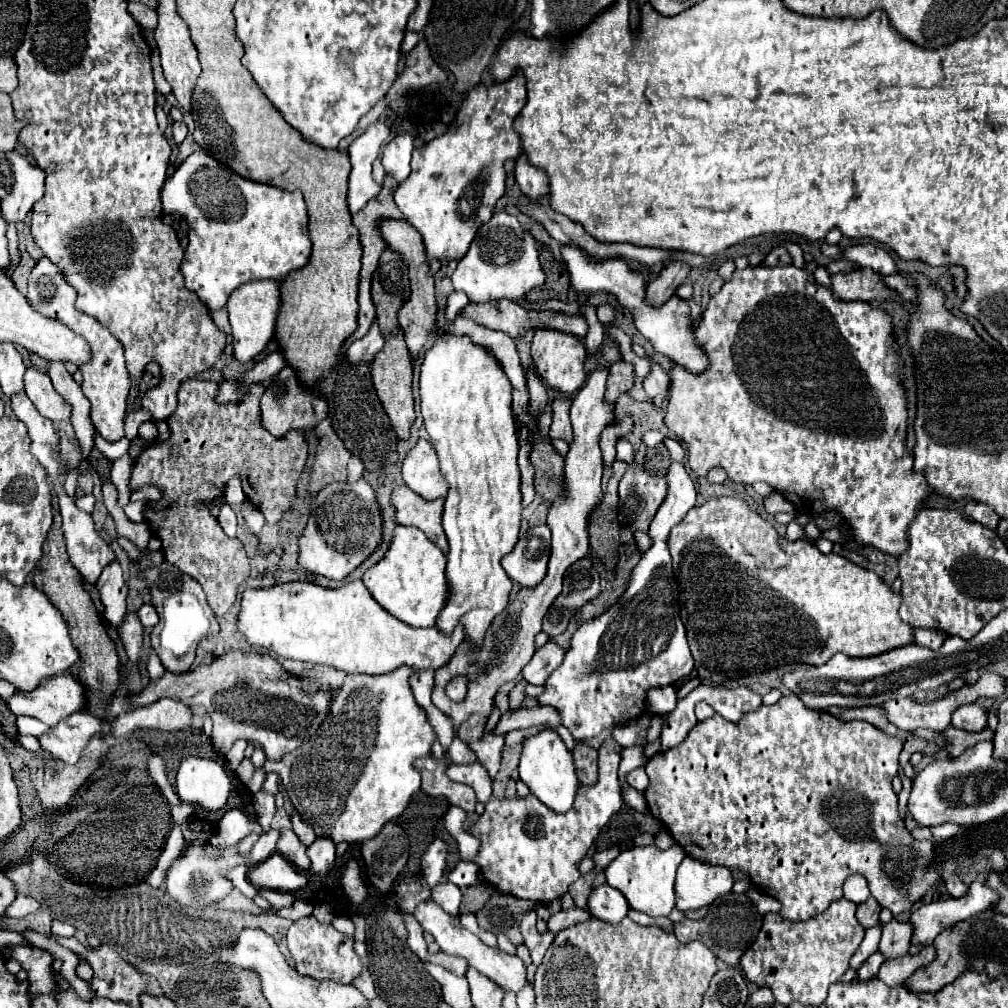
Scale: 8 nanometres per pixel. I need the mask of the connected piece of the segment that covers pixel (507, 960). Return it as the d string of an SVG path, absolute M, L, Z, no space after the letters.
M433 900L423 902L415 908L414 917L420 923L425 932L431 933L435 942L441 946L441 952L451 954L451 956L461 956L469 962L471 968L475 968L477 972L485 974L489 980L493 980L495 984L499 984L503 990L513 990L519 992L521 986L525 984L525 966L517 956L511 956L507 952L501 952L499 948L489 948L485 946L475 934L467 932L461 924L457 916L449 916L445 914Z

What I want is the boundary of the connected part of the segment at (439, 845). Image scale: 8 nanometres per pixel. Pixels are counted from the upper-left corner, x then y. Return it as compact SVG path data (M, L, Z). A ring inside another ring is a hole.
M435 838L431 842L431 846L425 850L421 866L423 866L425 880L431 888L441 882L441 876L443 876L445 864L447 864L447 856L449 856L449 844L441 838Z

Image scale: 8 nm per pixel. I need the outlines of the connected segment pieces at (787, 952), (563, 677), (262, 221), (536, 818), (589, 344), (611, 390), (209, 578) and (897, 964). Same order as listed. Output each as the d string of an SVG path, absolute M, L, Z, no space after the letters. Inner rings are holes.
M841 898L823 914L805 922L789 922L777 914L765 914L755 942L741 956L745 978L759 988L771 988L779 1004L823 1004L829 986L839 982L839 978L849 970L849 960L865 936L865 929L855 920L855 910L857 904Z
M671 462L665 480L669 482L667 496L649 526L653 544L631 570L623 596L601 616L577 628L563 664L549 676L545 692L537 698L539 704L555 706L561 712L563 726L577 742L641 718L651 688L675 684L693 670L685 626L679 618L679 590L673 578L667 536L695 506L697 492L681 462Z
M205 150L191 154L165 180L161 188L161 206L163 214L181 214L189 226L189 244L181 262L181 274L187 290L193 290L209 310L223 308L229 294L243 282L269 278L283 280L291 270L303 268L309 260L311 242L307 230L307 208L301 192L287 192L269 184L245 180Z
M607 738L599 748L599 778L593 786L579 784L575 804L565 814L549 810L535 796L527 798L491 798L483 816L469 828L481 840L481 852L475 864L481 868L481 880L495 886L503 894L525 900L551 902L563 896L581 876L577 864L583 860L599 830L621 808L621 792L617 788L617 770L621 764L621 746L615 738Z
M585 304L579 312L583 312L583 316L587 318L587 324L589 324L589 334L585 336L585 348L589 352L589 360L593 360L593 356L597 356L597 352L599 352L603 340L605 340L603 324L595 316L595 306Z
M617 362L609 370L609 380L607 380L607 392L605 392L605 402L607 404L617 404L617 398L627 392L633 386L633 366L627 362Z
M189 378L179 388L179 406L167 418L171 436L167 440L157 440L147 446L133 464L129 488L141 490L145 486L155 486L161 492L159 500L145 502L145 522L149 524L155 538L163 544L163 556L167 562L173 562L181 572L189 574L197 580L205 594L207 602L215 616L223 616L235 602L237 588L250 576L250 561L238 538L229 538L223 534L217 518L211 512L211 504L225 494L225 488L231 478L239 476L245 496L251 504L265 516L267 524L279 524L287 512L293 510L293 502L297 500L297 482L301 472L305 470L305 462L309 456L307 438L303 432L289 432L289 436L273 436L261 424L259 400L261 392L265 392L263 384L241 384L241 392L245 392L245 400L237 404L217 404L217 388L221 382L205 382L197 378ZM177 444L181 448L181 456L173 462L169 460L169 446Z
M927 944L917 954L901 956L901 960L887 960L881 964L877 978L881 978L887 986L901 986L917 968L927 966L935 958L935 948Z

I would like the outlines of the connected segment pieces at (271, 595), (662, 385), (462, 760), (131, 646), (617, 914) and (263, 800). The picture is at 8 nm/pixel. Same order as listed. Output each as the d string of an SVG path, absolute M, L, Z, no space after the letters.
M361 580L343 584L339 588L323 588L311 582L285 582L271 588L251 590L247 588L241 598L241 610L237 614L237 630L257 650L271 654L275 660L301 660L313 664L325 664L347 674L385 674L401 664L409 664L417 670L437 670L449 662L457 646L463 642L463 628L455 628L451 636L437 632L437 628L413 628L397 618L389 616L363 586Z
M651 360L651 370L649 370L649 376L643 380L643 388L651 400L657 394L667 392L667 374L661 368L661 364L657 364L655 360Z
M455 736L447 754L449 754L453 764L473 764L473 762L477 762L477 754L473 750L469 750L469 744L461 742L457 736Z
M129 614L123 624L119 626L119 634L121 634L121 640L125 644L125 650L127 650L127 656L137 664L139 658L141 658L141 644L143 644L143 626L141 622L137 620L135 614Z
M603 884L591 892L587 910L605 922L617 924L627 916L629 904L625 904L625 896L621 896L621 892L609 888L609 884Z
M257 792L253 796L253 806L255 806L255 812L257 812L257 820L259 824L263 826L265 832L269 832L269 824L271 824L271 818L275 814L275 798L271 794L265 794L265 792Z

